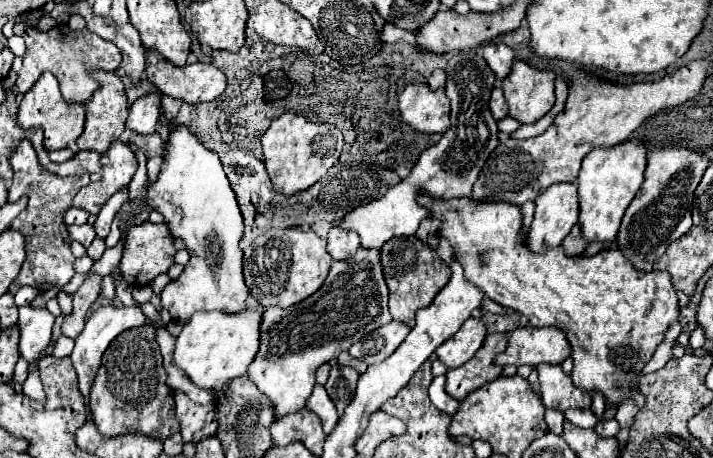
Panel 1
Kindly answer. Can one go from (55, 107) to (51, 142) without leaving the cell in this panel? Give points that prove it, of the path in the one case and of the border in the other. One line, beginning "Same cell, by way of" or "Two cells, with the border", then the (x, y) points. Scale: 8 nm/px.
Same cell, by way of (52, 142)

